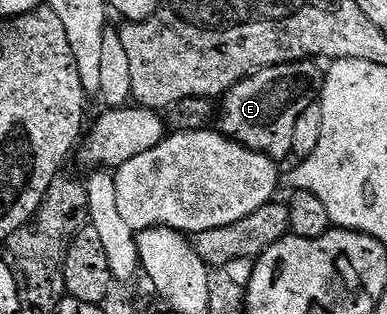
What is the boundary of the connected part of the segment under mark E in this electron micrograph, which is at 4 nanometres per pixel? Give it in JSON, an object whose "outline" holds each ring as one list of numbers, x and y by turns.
{"outline":[[313,60,272,66,235,84,223,95,219,106,221,133,271,159,290,157,293,154,295,123,309,106,318,101,321,93,323,70,317,66,320,65]]}

